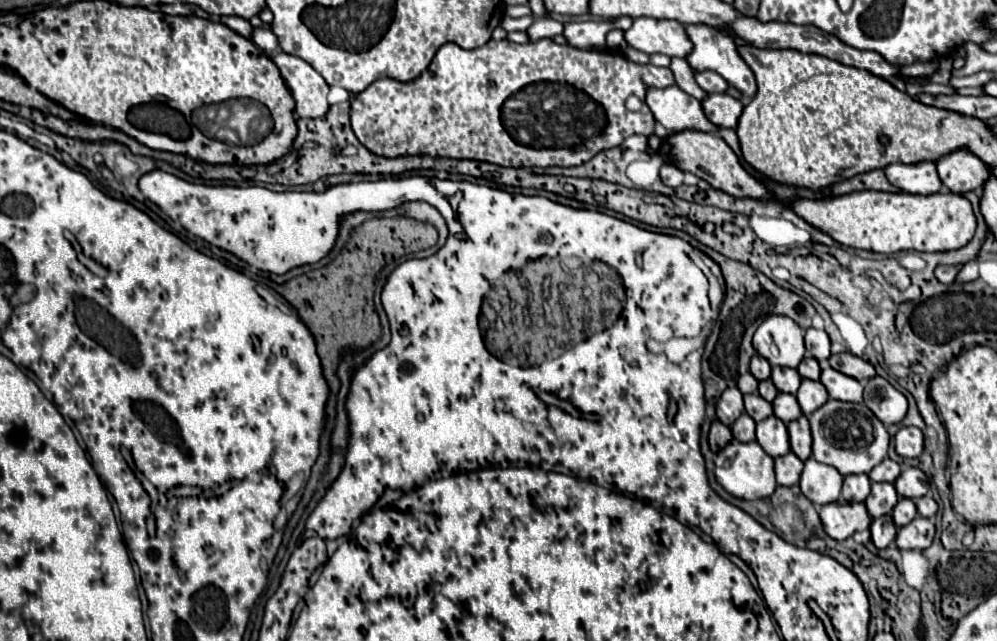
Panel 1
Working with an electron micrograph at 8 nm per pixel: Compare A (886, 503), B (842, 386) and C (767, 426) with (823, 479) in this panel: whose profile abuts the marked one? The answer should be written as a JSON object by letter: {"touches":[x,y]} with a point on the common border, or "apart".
{"A":"apart","B":"apart","C":"apart"}

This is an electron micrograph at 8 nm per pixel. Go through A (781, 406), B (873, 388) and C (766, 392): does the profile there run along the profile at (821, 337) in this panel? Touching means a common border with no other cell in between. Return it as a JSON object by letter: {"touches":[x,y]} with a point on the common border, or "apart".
{"A":"apart","B":"apart","C":"apart"}

